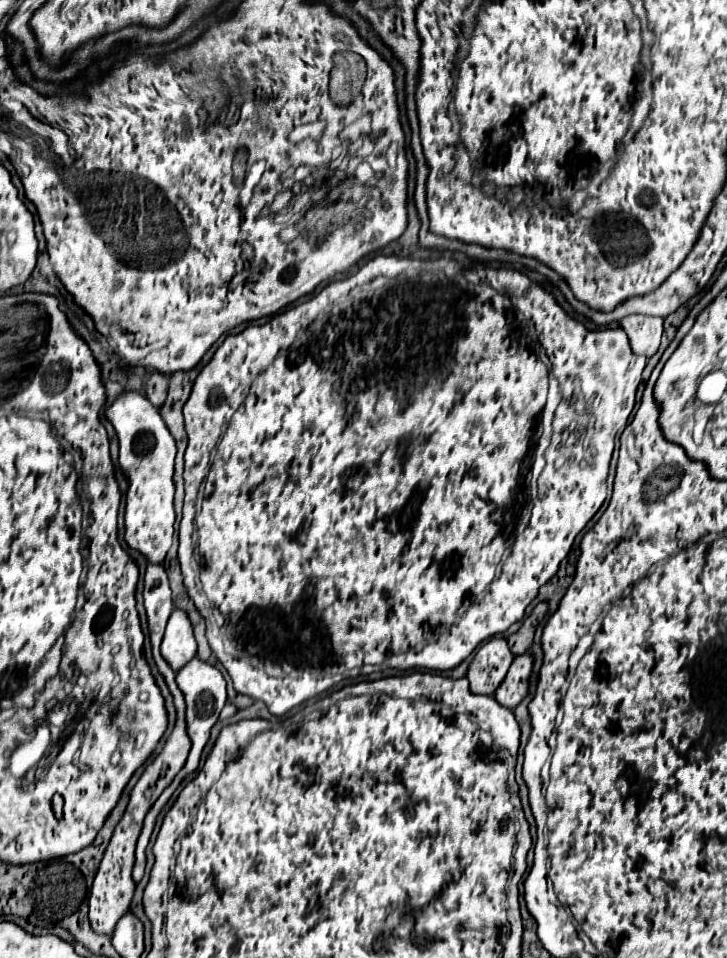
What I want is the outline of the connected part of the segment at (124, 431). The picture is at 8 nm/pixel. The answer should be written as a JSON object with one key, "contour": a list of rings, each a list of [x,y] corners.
{"contour":[[[123,392],[105,412],[115,426],[119,438],[119,462],[129,476],[127,510],[125,510],[125,542],[147,556],[149,562],[163,562],[171,548],[175,510],[173,510],[173,460],[175,440],[159,416],[159,410],[143,394]]]}

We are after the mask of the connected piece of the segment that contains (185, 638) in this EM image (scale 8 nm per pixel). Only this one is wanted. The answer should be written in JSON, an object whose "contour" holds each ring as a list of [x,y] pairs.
{"contour":[[[173,610],[167,620],[167,630],[161,642],[161,654],[171,664],[175,672],[179,672],[197,652],[197,642],[191,630],[191,620],[183,610]]]}

